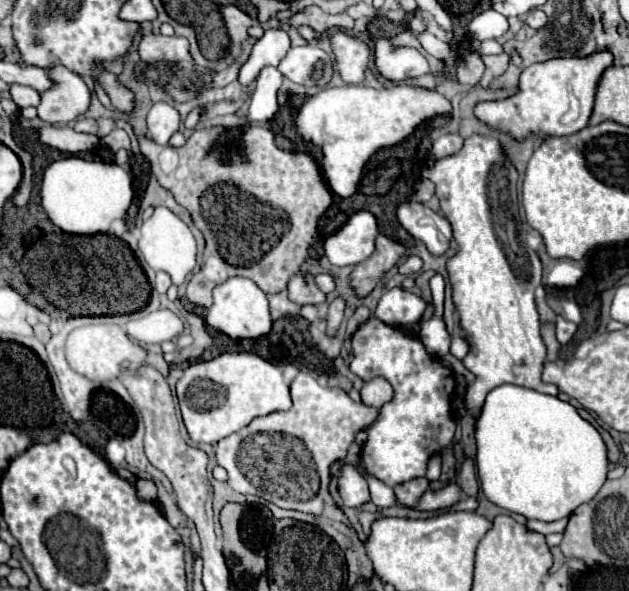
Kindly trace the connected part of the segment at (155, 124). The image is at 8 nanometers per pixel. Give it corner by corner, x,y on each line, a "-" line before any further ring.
165,101
155,103
147,115
147,135
159,145
167,145
167,141
179,129
179,125
179,111

